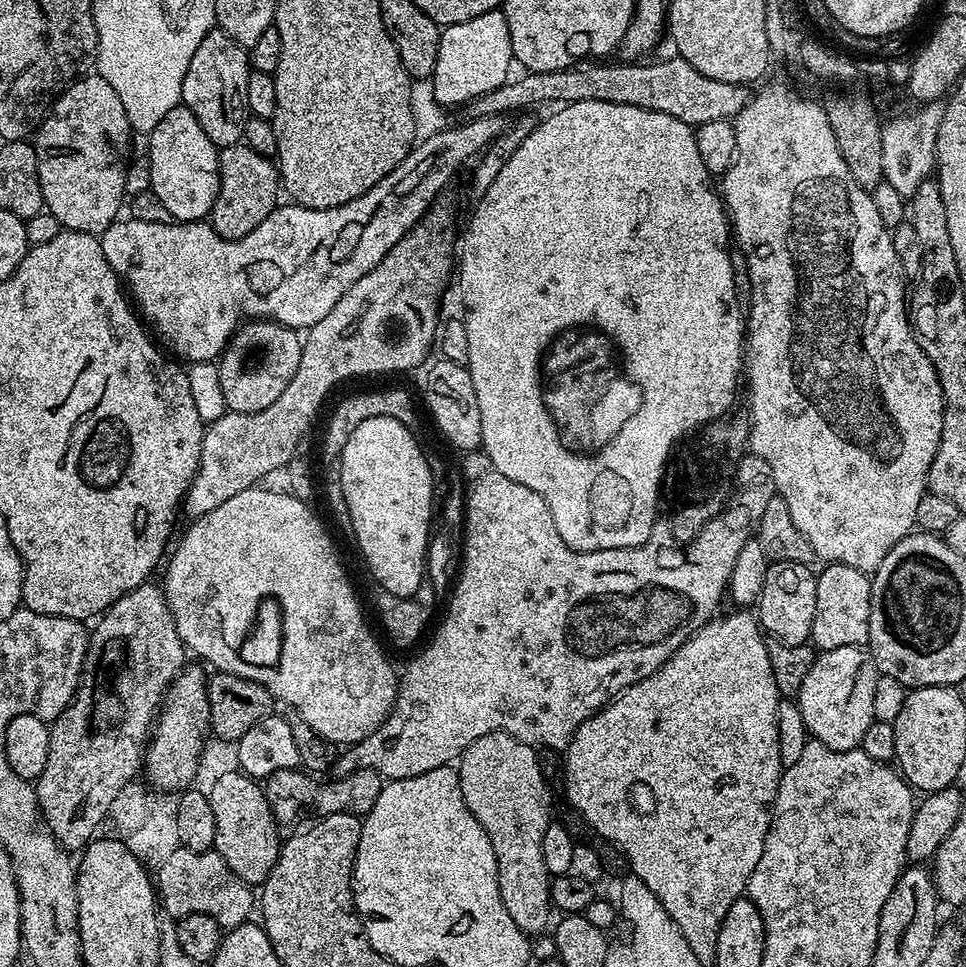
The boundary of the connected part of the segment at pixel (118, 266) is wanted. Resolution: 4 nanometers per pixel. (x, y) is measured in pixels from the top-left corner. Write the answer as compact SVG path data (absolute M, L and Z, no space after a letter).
M472 116L468 118L465 124L460 124L457 128L444 128L441 132L436 132L433 136L426 137L424 141L421 139L413 147L412 151L408 153L406 159L390 174L386 174L386 178L382 178L382 182L378 182L370 190L366 190L366 194L362 194L358 198L354 198L337 208L307 208L295 202L288 202L285 208L283 205L274 209L258 227L250 230L250 234L246 234L246 238L238 238L237 240L222 238L214 231L211 223L208 222L159 224L158 222L142 222L141 220L131 218L120 218L117 219L116 223L111 224L99 237L102 254L106 254L106 262L110 262L110 266L116 271L116 275L120 277L123 287L126 289L127 295L134 301L139 315L149 325L152 323L156 327L157 333L155 332L155 335L157 337L160 335L168 343L169 349L167 348L167 351L169 353L177 352L181 356L181 358L179 357L181 361L188 360L187 362L192 364L201 364L207 360L215 361L220 353L223 352L224 347L228 345L228 341L232 339L236 329L249 318L252 320L275 320L278 324L285 324L286 327L297 330L307 330L313 328L318 322L322 322L322 318L326 318L326 314L330 314L331 308L334 307L334 302L338 302L338 298L342 298L342 294L346 294L346 290L350 290L350 286L354 286L354 282L358 282L358 278L362 278L362 274L370 274L370 270L374 270L374 266L378 266L378 262L382 262L382 258L386 258L386 254L394 245L413 226L420 223L421 218L428 213L429 208L437 203L439 196L436 195L455 178L456 171L468 159L471 161L477 154L483 153L489 144L495 142L502 135L505 127L506 120L504 116Z

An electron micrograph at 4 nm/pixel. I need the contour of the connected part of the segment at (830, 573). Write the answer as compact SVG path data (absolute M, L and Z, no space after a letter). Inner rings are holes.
M828 564L824 569L819 569L816 577L816 605L811 643L820 652L838 650L838 646L859 648L867 645L871 601L872 582L869 573L854 570L854 566L845 564Z

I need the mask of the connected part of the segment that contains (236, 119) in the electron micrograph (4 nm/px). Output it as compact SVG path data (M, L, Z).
M213 30L202 38L202 46L194 50L194 58L190 58L190 66L186 70L186 78L182 78L183 107L198 118L198 126L206 130L206 138L214 142L217 149L231 144L241 143L244 139L244 124L249 118L246 102L246 78L250 71L248 53L245 48L230 34Z

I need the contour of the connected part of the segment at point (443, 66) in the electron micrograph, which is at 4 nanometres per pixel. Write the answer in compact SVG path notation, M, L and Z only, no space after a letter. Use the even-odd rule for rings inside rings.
M503 11L487 12L478 18L470 18L470 22L447 25L440 33L438 62L430 77L432 96L444 108L456 108L459 104L471 105L479 96L508 83L510 79L508 71L511 68L514 68L514 57L510 42L510 26L506 22Z

